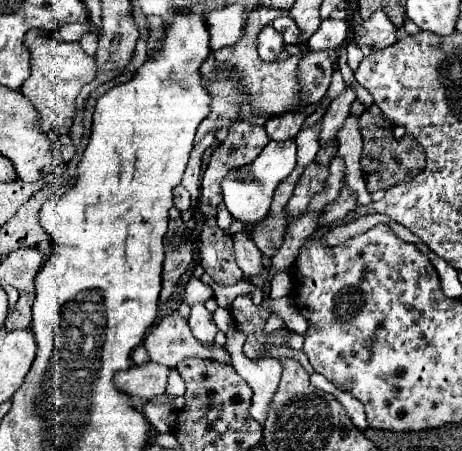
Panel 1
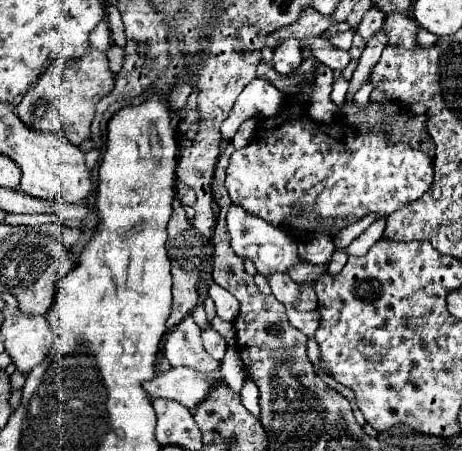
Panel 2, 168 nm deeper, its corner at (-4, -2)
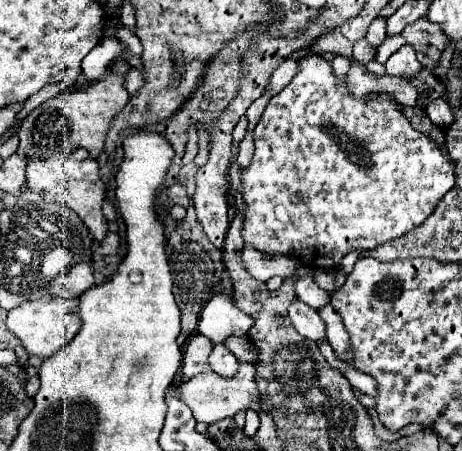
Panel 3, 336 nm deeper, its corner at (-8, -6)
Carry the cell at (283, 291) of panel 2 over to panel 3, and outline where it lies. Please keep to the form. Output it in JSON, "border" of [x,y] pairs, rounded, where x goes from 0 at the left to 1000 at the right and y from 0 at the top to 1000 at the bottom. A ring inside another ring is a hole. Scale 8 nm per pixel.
{"border":[[[645,661],[628,674],[628,683],[623,683],[623,705],[628,705],[632,723],[636,723],[654,745],[662,745],[662,749],[671,749],[671,754],[680,754],[680,758],[688,758],[693,749],[706,745],[706,736],[701,736],[706,727],[701,727],[701,714],[693,710],[688,692],[675,687],[667,674],[649,670]]]}

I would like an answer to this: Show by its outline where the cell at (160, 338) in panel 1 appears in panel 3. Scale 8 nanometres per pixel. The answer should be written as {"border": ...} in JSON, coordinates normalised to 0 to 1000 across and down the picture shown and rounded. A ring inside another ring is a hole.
{"border":[[[433,736],[407,749],[394,776],[394,812],[390,812],[390,825],[398,829],[398,838],[416,838],[455,816],[450,812],[455,776],[459,776],[459,758],[450,758],[450,749],[442,749]]]}

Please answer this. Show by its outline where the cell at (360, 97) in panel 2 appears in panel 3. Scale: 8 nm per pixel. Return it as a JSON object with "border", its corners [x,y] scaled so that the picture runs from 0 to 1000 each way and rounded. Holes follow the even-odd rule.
{"border":[[[848,80],[848,84],[835,84],[835,89],[827,93],[827,102],[818,106],[818,115],[814,115],[814,137],[835,142],[840,124],[844,124],[848,115],[857,115],[870,98],[874,98],[874,84],[870,84],[870,80]]]}

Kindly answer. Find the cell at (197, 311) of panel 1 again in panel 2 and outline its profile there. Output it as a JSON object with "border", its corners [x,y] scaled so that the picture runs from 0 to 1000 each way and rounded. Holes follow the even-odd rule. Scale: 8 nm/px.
{"border":[[[450,723],[450,727],[437,736],[437,754],[442,754],[442,772],[446,772],[446,780],[455,785],[455,794],[476,803],[481,789],[485,789],[485,780],[489,780],[485,749],[481,749],[459,723]]]}

